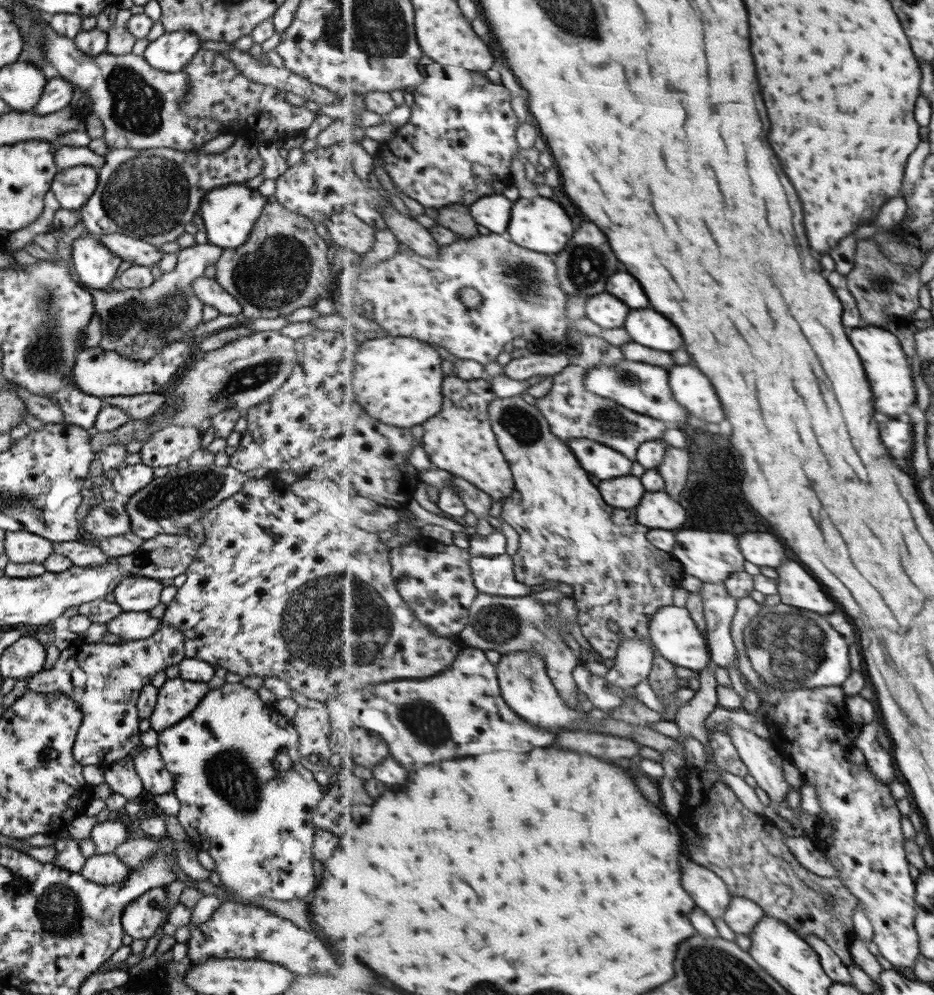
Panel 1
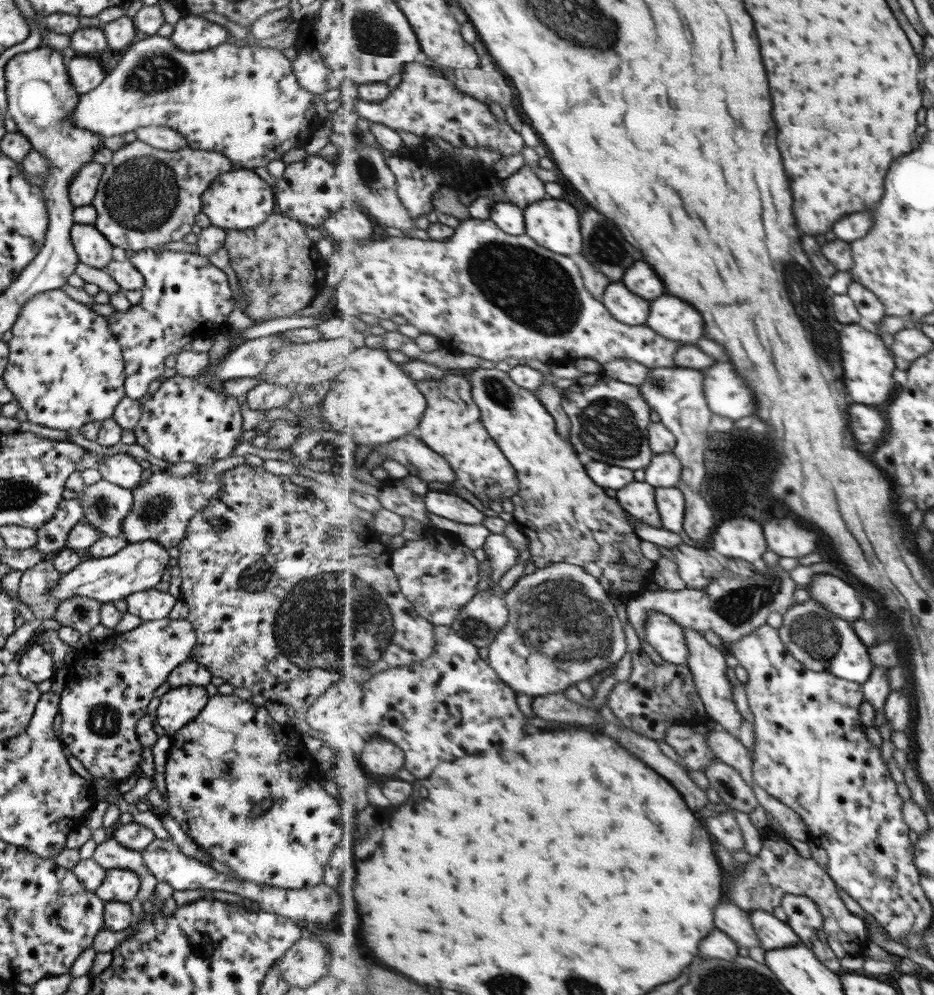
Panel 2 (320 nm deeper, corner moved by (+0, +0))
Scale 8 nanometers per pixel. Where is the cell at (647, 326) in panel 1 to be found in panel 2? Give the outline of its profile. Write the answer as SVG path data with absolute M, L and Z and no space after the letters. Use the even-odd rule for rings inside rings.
M671 294L651 303L646 324L670 341L679 341L682 346L697 345L699 338L705 336L705 320L701 312Z

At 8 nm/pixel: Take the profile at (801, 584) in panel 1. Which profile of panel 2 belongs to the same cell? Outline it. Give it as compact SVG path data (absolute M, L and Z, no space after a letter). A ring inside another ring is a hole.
M818 574L807 586L812 592L812 599L849 622L863 618L865 605L859 598L859 592L849 586L845 580L831 574Z

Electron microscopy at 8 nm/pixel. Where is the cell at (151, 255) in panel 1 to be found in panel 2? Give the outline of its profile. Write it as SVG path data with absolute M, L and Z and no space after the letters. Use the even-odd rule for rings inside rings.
M143 249L134 251L129 260L144 280L140 288L140 301L136 305L130 305L127 311L117 310L111 317L105 317L105 320L121 349L125 373L124 396L131 400L142 400L161 381L163 360L167 356L179 354L181 347L195 338L211 338L222 332L222 326L227 323L229 313L233 310L234 298L226 275L212 266L206 256L183 251Z

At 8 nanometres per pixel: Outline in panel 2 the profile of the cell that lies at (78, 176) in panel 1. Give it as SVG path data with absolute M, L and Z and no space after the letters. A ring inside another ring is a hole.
M91 161L81 167L71 179L68 195L74 207L87 206L94 199L104 165Z

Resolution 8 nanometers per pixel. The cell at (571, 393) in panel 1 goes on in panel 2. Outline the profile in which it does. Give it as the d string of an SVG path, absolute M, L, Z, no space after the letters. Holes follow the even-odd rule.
M603 373L588 376L565 389L563 404L573 423L571 444L579 454L633 471L645 471L651 465L655 455L650 441L651 406L639 385Z

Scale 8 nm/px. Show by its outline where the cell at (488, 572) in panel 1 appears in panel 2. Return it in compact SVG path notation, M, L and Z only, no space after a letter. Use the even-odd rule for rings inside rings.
M491 534L487 538L484 549L487 552L486 558L491 560L490 566L493 566L495 578L501 578L503 574L507 574L519 562L517 548L503 534Z

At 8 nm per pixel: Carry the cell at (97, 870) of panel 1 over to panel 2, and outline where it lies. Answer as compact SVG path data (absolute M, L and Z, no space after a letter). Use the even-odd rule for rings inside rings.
M106 869L95 896L103 901L129 903L136 897L141 881L132 870Z

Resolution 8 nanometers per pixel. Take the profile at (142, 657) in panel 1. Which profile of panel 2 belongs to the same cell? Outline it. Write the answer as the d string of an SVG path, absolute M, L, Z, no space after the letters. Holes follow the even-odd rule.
M166 617L155 621L143 621L137 627L129 631L115 634L115 639L109 642L109 644L104 645L103 643L99 643L96 650L85 650L82 654L76 656L73 664L71 665L70 675L65 688L63 688L59 694L58 712L61 716L61 723L59 724L59 732L61 732L60 742L65 744L67 752L69 752L73 758L79 760L79 762L81 762L81 766L83 766L91 776L94 778L103 778L103 780L107 780L107 782L112 784L112 786L115 786L118 782L127 780L127 778L134 773L137 765L141 762L141 752L143 752L143 748L141 747L135 732L136 722L140 718L143 718L143 715L147 714L146 708L147 704L149 704L149 700L153 698L153 690L155 690L157 686L161 686L161 684L166 681L168 674L178 664L190 659L190 654L195 641L196 634L193 632L193 628L191 628L191 624L189 622L186 622L184 619L170 620Z

